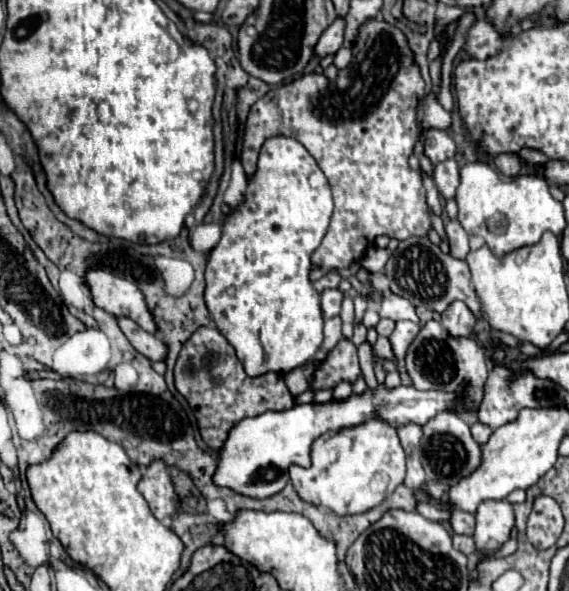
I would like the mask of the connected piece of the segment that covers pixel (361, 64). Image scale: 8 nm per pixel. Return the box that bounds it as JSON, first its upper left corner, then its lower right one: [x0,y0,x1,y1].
[241,20,433,270]

